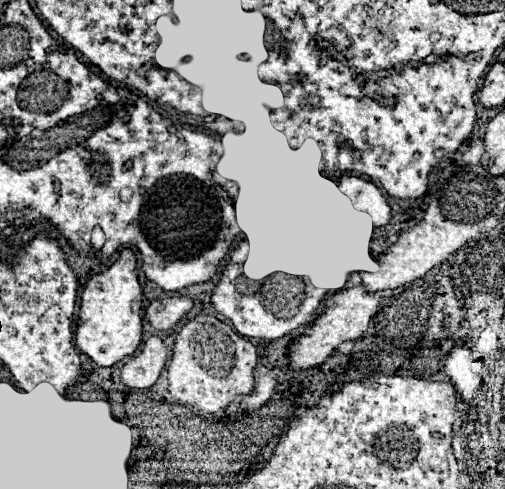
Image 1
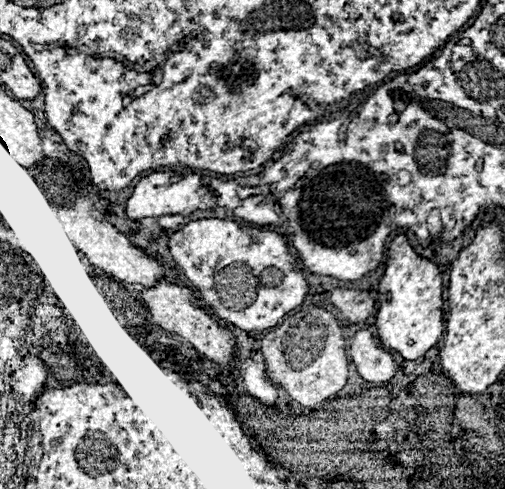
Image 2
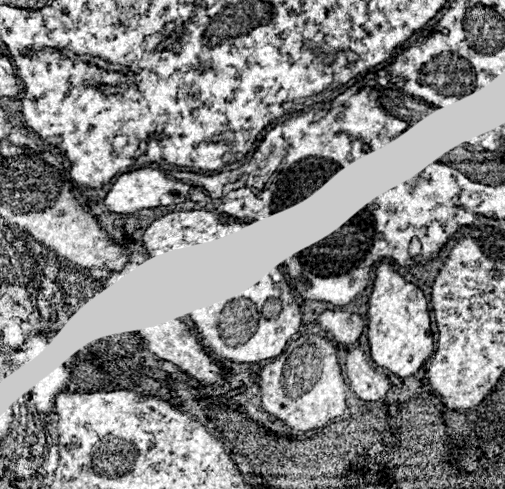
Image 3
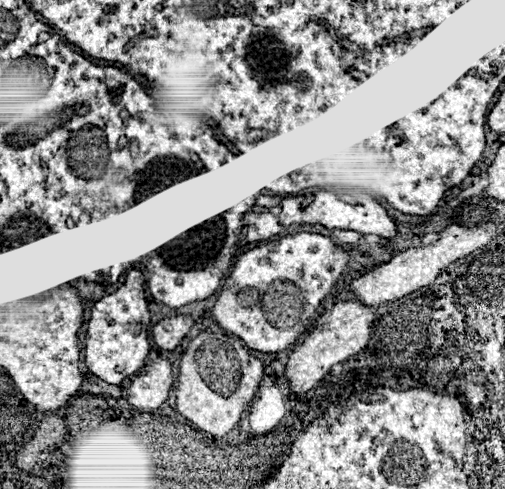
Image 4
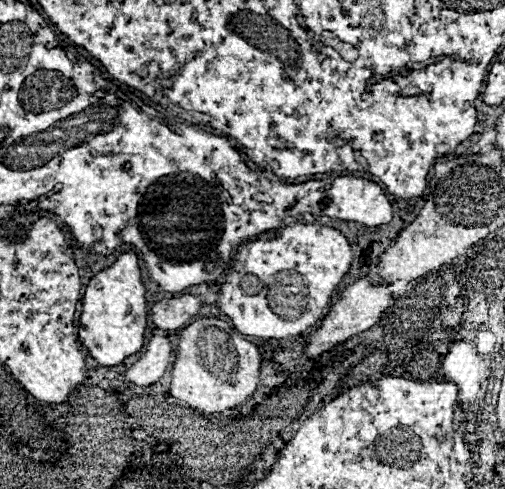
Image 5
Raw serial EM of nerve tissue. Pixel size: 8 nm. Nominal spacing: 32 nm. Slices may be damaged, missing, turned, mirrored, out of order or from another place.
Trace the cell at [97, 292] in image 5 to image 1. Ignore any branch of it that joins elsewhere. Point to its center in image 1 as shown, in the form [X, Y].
[111, 323]

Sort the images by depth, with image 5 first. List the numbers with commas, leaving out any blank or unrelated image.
5, 3, 1, 2, 4

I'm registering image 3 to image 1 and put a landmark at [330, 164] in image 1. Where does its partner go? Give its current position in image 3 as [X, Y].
[170, 157]

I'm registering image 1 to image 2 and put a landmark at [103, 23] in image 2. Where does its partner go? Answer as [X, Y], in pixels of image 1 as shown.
[412, 30]

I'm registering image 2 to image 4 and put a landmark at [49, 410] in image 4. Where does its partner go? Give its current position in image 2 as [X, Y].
[473, 391]

